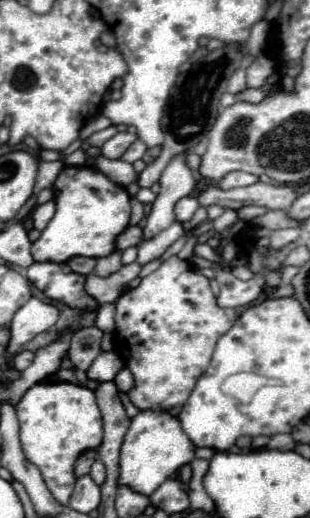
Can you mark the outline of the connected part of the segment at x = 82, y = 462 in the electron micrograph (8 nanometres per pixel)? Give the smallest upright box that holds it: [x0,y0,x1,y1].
[75,451,97,477]

